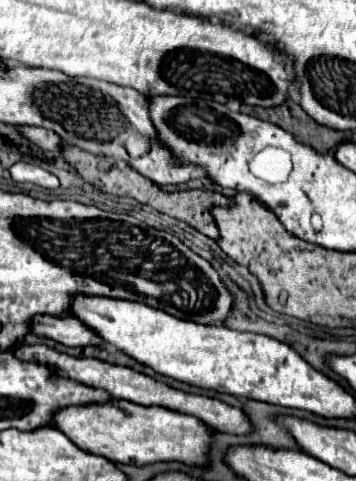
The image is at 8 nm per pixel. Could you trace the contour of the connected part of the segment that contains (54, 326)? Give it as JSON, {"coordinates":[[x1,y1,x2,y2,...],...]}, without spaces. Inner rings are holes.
{"coordinates":[[38,317,38,319,34,319,32,331,36,335,50,337,66,347,88,347,88,345,100,347,100,345,104,345,104,341,98,337,98,333,92,331,88,325,84,325,76,317,66,317,66,319]]}

